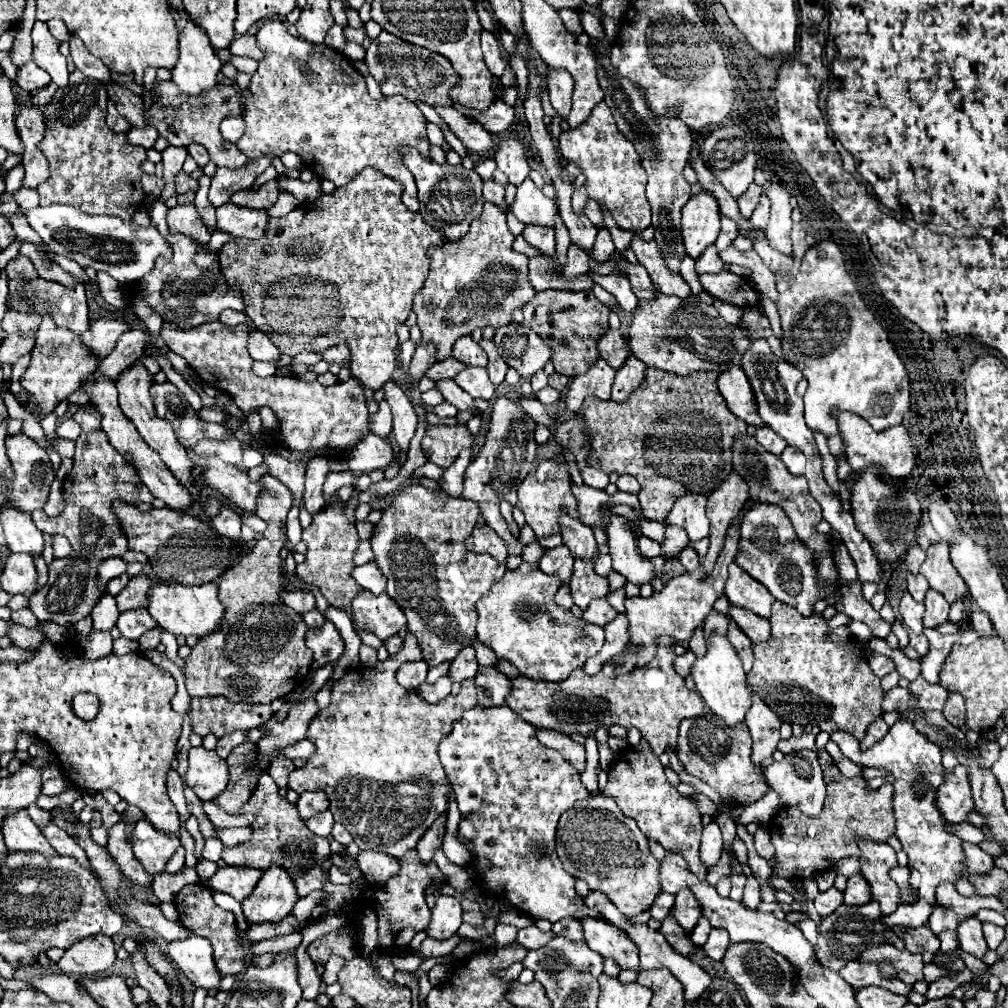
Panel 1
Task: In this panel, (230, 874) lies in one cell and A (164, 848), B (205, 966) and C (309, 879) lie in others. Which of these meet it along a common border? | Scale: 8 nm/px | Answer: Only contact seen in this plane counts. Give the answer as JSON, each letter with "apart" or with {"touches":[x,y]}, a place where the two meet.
{"A":"apart","B":"apart","C":{"touches":[245,866]}}

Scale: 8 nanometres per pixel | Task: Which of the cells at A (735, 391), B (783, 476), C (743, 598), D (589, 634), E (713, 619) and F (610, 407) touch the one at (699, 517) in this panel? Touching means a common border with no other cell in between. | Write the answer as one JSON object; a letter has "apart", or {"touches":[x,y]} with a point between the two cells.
{"A":"apart","B":"apart","C":"apart","D":"apart","E":"apart","F":{"touches":[679,497]}}

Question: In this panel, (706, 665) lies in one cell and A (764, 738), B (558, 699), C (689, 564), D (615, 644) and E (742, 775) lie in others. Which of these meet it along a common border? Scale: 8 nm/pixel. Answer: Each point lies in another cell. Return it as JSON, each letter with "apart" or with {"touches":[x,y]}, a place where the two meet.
{"A":{"touches":[749,707]},"B":{"touches":[701,698]},"C":"apart","D":"apart","E":{"touches":[723,719]}}

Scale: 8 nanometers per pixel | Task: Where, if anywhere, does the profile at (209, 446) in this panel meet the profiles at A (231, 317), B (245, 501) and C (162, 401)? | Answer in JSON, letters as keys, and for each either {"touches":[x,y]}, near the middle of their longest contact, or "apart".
{"A":"apart","B":{"touches":[215,456]},"C":{"touches":[211,438]}}

